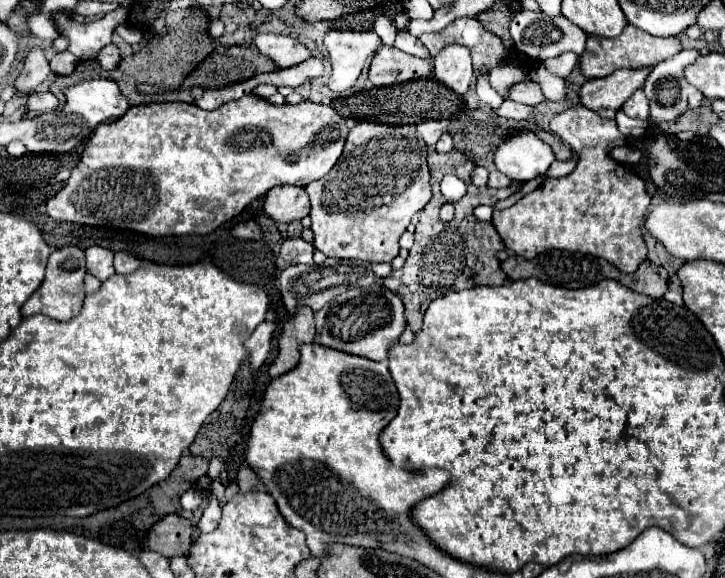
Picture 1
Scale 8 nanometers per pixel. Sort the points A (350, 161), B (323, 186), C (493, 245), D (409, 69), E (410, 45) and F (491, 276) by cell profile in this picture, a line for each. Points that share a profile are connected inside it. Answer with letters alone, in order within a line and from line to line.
A B
C F
D
E

